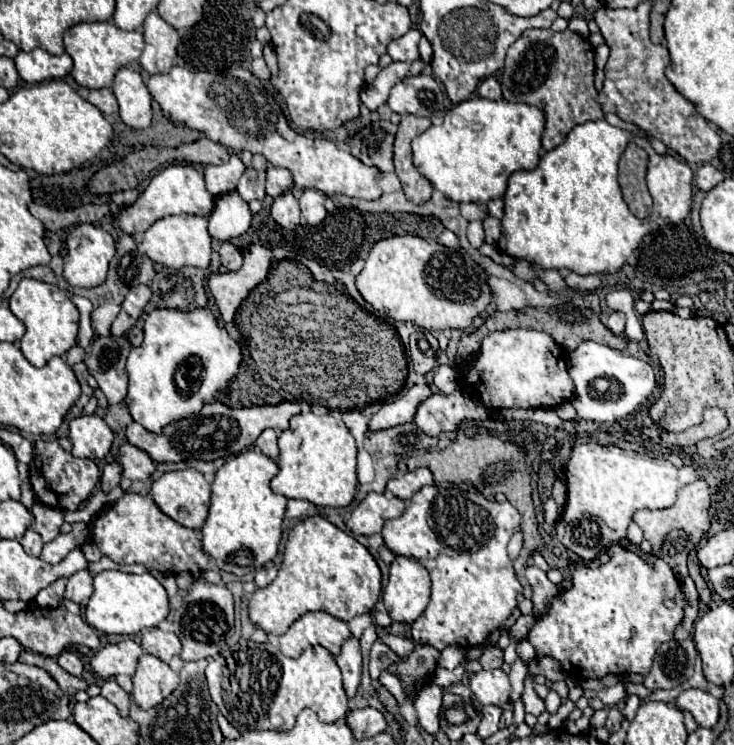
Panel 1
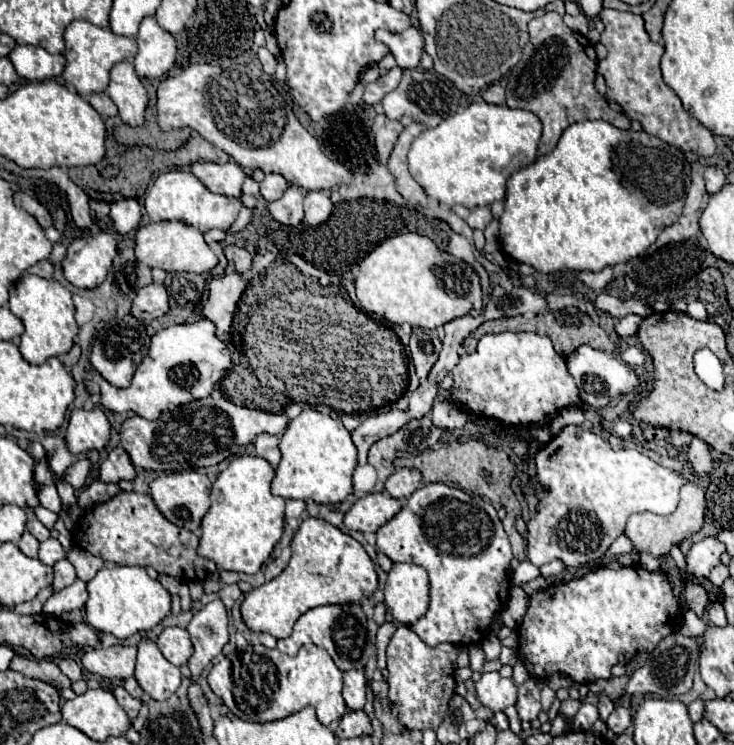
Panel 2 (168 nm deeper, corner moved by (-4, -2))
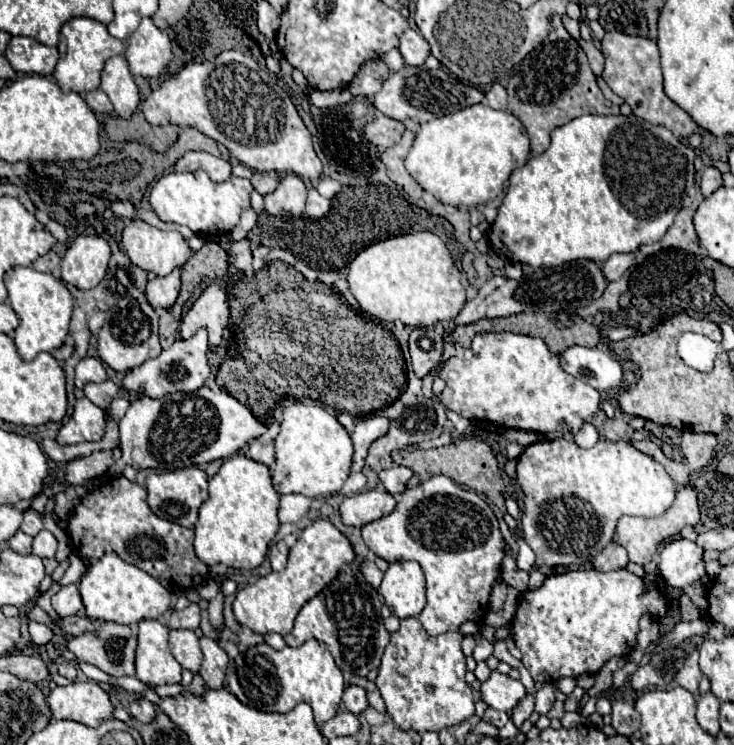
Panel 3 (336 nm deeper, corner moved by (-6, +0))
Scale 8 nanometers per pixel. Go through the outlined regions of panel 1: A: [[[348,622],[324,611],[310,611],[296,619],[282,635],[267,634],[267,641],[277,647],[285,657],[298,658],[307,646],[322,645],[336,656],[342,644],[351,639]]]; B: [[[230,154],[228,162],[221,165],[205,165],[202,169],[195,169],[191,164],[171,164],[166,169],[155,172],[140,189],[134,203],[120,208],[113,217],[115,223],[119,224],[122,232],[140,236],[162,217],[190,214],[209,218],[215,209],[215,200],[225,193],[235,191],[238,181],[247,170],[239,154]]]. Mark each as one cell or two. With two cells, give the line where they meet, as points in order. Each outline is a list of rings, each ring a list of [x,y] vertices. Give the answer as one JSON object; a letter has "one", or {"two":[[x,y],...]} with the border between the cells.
{"A":"one","B":{"two":[[202,169],[205,188],[216,198]]}}

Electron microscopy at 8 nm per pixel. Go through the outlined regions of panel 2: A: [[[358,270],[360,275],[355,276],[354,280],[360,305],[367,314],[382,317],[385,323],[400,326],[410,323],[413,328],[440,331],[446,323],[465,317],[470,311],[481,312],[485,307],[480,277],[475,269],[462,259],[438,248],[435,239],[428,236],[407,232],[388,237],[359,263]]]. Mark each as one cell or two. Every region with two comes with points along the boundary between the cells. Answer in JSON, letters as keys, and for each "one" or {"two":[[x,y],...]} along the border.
{"A":"one"}

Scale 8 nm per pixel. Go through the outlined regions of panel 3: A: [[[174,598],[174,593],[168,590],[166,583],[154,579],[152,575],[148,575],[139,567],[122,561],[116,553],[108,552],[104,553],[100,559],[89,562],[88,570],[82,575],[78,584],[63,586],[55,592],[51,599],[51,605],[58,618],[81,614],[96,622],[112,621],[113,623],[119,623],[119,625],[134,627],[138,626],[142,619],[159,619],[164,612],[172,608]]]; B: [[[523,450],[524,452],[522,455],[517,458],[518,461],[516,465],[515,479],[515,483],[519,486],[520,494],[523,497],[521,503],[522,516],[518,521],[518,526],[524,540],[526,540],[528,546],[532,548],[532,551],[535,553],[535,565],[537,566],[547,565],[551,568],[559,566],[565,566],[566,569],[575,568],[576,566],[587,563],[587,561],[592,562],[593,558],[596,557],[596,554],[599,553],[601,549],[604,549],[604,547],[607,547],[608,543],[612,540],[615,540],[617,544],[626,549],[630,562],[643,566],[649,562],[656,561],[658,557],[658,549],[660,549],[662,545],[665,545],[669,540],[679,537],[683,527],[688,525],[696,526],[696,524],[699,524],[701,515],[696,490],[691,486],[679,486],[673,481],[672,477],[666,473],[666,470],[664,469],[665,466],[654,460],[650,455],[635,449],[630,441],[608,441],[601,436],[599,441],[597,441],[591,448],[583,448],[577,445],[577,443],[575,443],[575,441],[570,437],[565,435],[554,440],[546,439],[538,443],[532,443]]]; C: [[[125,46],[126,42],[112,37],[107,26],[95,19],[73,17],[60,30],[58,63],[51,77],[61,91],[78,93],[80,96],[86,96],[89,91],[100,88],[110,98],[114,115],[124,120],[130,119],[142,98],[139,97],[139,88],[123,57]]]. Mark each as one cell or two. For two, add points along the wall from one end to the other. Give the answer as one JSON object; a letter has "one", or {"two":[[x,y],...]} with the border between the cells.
{"A":{"two":[[78,584],[77,590],[81,596],[84,614]]},"B":{"two":[[678,485],[671,505],[663,513],[652,517],[624,514],[615,524],[613,539]]},"C":{"two":[[122,54],[112,55],[103,63],[99,87]]}}

